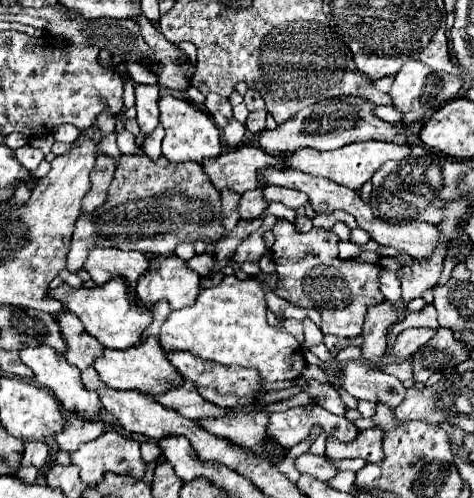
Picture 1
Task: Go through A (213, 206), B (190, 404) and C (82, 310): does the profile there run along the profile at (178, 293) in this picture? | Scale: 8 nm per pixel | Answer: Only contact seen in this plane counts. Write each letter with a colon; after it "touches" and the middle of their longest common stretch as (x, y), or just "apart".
A: touches (158, 254)
B: apart
C: touches (141, 300)

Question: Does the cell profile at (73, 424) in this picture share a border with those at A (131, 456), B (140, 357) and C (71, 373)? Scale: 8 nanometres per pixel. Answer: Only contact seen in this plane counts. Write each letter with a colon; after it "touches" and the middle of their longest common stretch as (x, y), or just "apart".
A: touches (89, 441)
B: apart
C: touches (82, 416)

